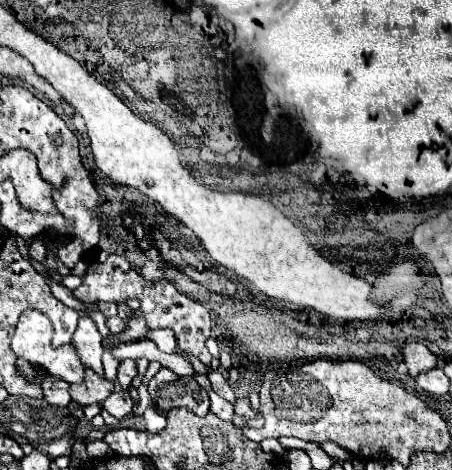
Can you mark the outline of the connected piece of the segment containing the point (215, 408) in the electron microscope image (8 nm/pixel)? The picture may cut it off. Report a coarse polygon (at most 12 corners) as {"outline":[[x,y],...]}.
{"outline":[[210,391],[210,411],[222,421],[234,419],[234,407]]}

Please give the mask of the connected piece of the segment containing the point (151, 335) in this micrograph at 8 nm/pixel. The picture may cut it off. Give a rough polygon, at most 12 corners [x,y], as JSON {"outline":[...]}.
{"outline":[[170,329],[146,333],[160,351],[174,353],[174,333]]}

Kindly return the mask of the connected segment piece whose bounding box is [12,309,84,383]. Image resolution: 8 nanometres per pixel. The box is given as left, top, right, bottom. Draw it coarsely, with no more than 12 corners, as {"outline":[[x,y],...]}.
{"outline":[[26,309],[12,337],[18,357],[68,383],[84,365],[72,345],[52,349],[52,325]]}

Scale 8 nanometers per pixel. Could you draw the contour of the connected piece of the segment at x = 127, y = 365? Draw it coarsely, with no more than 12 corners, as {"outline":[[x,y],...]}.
{"outline":[[132,359],[120,361],[118,381],[122,389],[128,391],[136,371]]}

